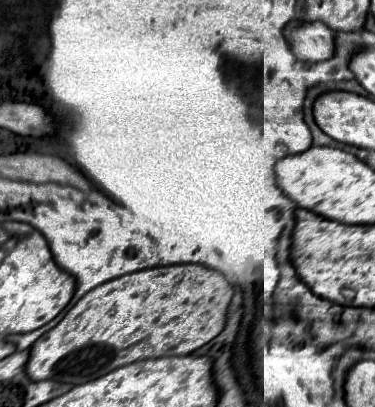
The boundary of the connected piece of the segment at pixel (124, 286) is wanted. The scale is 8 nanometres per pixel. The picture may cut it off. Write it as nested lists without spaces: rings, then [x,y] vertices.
[[[202,264],[158,266],[108,280],[96,286],[94,290],[90,290],[88,294],[84,294],[50,332],[46,332],[42,338],[38,338],[32,344],[30,360],[26,364],[26,374],[32,380],[62,378],[62,382],[68,384],[84,384],[136,360],[158,358],[166,354],[168,356],[192,354],[194,350],[198,350],[200,346],[204,346],[222,332],[226,324],[226,312],[230,300],[232,300],[232,286],[226,282],[226,278],[220,272],[206,268]]]

